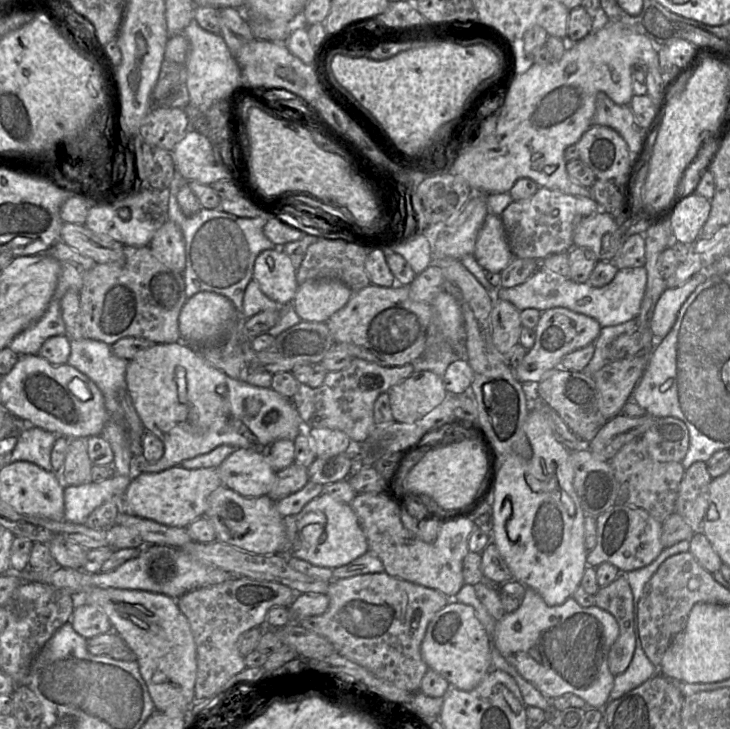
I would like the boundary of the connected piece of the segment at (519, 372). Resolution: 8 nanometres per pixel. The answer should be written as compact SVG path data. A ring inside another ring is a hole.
M556 307L541 312L535 327L534 345L527 350L521 363L513 370L521 382L539 382L545 372L560 366L562 358L579 348L593 343L599 336L601 325L597 320L584 314L576 313L564 307Z

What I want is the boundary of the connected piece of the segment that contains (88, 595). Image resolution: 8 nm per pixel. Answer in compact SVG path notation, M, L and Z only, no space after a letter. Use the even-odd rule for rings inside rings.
M92 588L85 592L82 597L76 597L79 602L87 602L91 605L96 606L102 610L109 618L112 628L116 634L118 634L126 645L133 651L136 656L136 662L139 666L139 672L148 688L149 695L154 703L155 710L165 712L170 707L188 708L195 700L195 681L197 671L197 656L196 646L193 638L193 634L190 628L190 624L186 616L180 611L177 606L177 601L169 596L153 593L143 590L127 590L127 589L116 589L116 588Z

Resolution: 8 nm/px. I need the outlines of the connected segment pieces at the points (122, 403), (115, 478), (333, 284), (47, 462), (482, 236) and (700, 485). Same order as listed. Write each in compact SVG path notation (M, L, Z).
M81 338L79 340L70 340L70 345L71 345L71 351L70 351L70 354L69 354L67 364L69 364L70 366L76 368L79 372L81 372L82 374L89 377L97 385L97 387L100 389L100 391L102 392L102 394L104 396L105 407L106 407L106 410L109 414L109 419L113 420L118 426L121 427L121 434L122 434L123 414L125 414L125 421L128 423L131 431L133 431L137 435L143 436L146 431L145 431L145 428L143 426L143 423L142 423L139 415L136 412L136 409L133 405L133 402L132 402L132 400L129 396L129 393L128 393L128 390L127 390L127 385L126 385L126 380L125 380L126 368L127 368L127 365L128 365L129 361L126 360L126 359L122 359L122 358L119 358L119 357L115 356L112 352L112 347L110 345L104 343L104 342L101 342L101 341L91 340L91 339L87 339L87 338Z
M113 475L100 482L65 486L64 519L75 524L85 524L95 508L115 496L122 497L131 479L132 476Z
M310 279L298 286L292 303L301 320L326 322L351 296L351 289L341 281Z
M27 425L17 437L10 453L10 462L27 461L46 471L52 471L51 452L57 435L38 427Z
M487 214L476 240L474 256L480 266L490 272L501 272L513 259L500 216Z
M697 461L685 469L679 485L674 512L682 516L694 532L701 530L709 504L711 480L706 462Z

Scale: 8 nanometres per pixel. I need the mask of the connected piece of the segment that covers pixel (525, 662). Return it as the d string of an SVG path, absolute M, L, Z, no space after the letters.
M526 588L518 609L496 621L494 644L505 660L544 697L573 694L583 699L588 707L603 709L614 685L608 654L618 636L619 626L615 618L597 606L582 607L572 597L559 606L548 606L535 590Z

